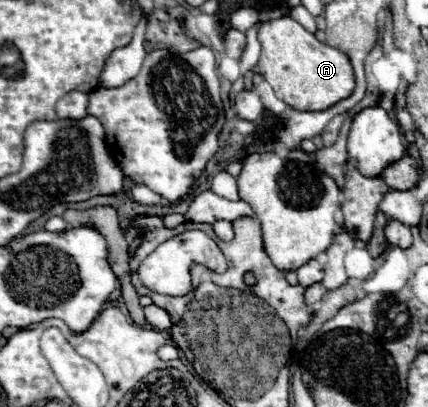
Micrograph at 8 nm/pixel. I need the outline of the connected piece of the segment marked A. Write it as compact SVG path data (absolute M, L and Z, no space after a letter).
M292 17L264 21L258 29L262 43L256 71L272 85L278 99L298 111L324 111L354 91L354 73L346 53L320 43Z

